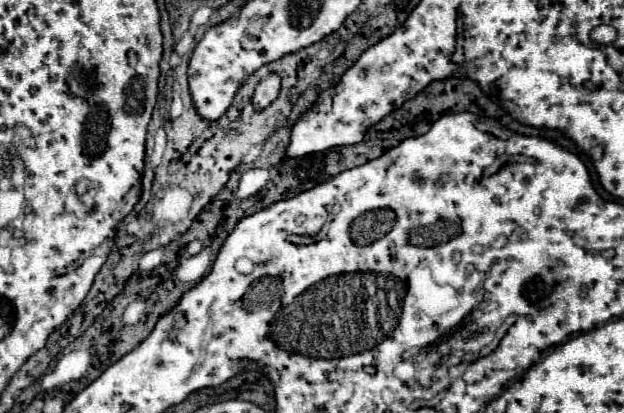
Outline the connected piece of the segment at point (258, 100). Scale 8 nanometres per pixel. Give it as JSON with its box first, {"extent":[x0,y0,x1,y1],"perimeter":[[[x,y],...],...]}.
{"extent":[252,74,280,110],"perimeter":[[[270,74],[266,80],[262,80],[262,82],[256,86],[256,92],[254,92],[254,96],[252,96],[254,108],[256,108],[256,110],[268,108],[268,106],[278,98],[278,92],[280,92],[278,74]]]}

